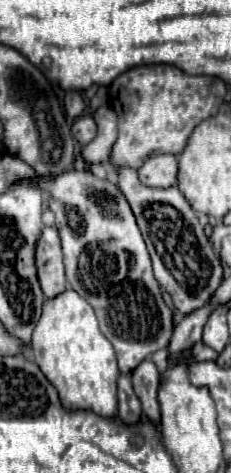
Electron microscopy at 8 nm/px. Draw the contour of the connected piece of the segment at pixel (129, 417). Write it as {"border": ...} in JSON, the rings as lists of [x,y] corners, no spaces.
{"border":[[[128,375],[118,377],[118,407],[120,407],[120,421],[124,425],[136,425],[142,421],[142,405],[132,389],[132,381]]]}

